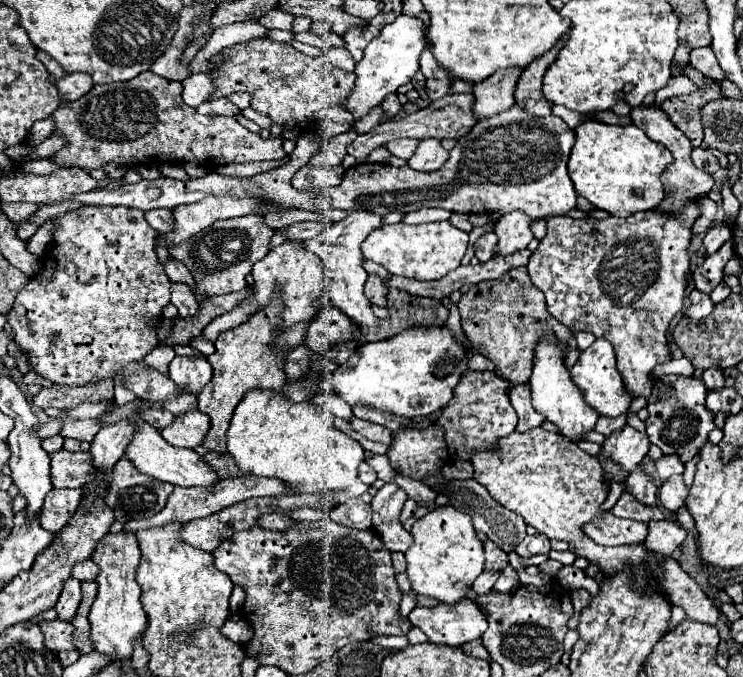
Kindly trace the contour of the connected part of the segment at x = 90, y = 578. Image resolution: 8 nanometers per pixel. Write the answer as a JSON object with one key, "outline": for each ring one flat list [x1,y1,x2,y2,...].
{"outline":[[92,560,78,562,78,564,72,568,72,578,80,580,80,582,94,582,96,576,98,576,98,566,96,566]]}

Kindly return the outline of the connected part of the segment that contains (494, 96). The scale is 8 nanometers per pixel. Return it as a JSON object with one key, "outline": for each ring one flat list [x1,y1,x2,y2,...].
{"outline":[[508,68,506,72,496,72,482,80,482,84,474,84,472,92,476,98,476,116,484,120,494,112,502,112,514,104,514,88,522,72,518,68]]}

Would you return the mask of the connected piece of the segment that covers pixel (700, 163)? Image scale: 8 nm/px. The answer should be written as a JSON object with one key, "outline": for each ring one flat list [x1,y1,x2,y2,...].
{"outline":[[698,146,698,148,692,148,692,160,694,160,694,166,696,168,700,168,700,170,704,170,704,172,718,172,720,170,720,162,718,162,718,158,712,154,712,152,708,152,706,148,702,148,702,146]]}

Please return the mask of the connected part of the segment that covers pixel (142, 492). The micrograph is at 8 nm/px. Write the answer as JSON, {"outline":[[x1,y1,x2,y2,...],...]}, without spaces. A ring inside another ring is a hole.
{"outline":[[120,458,112,472,106,504,114,510,116,518,150,518,166,506,170,492,170,484,138,472,130,460]]}

